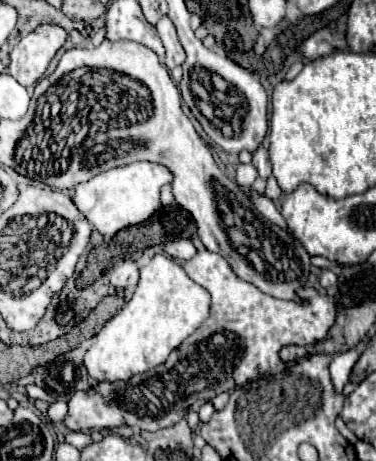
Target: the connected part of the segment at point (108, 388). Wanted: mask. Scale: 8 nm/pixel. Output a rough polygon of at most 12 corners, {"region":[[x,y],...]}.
{"region":[[217,252],[183,264],[209,318],[167,362],[75,392],[63,424],[161,430],[335,324],[277,300]]}

